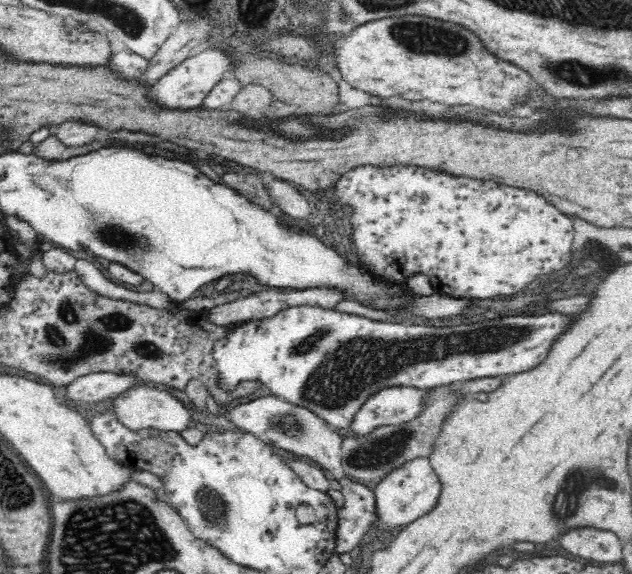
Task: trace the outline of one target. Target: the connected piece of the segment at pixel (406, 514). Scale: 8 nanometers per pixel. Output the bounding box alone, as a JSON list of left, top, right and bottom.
[371,458,441,532]

